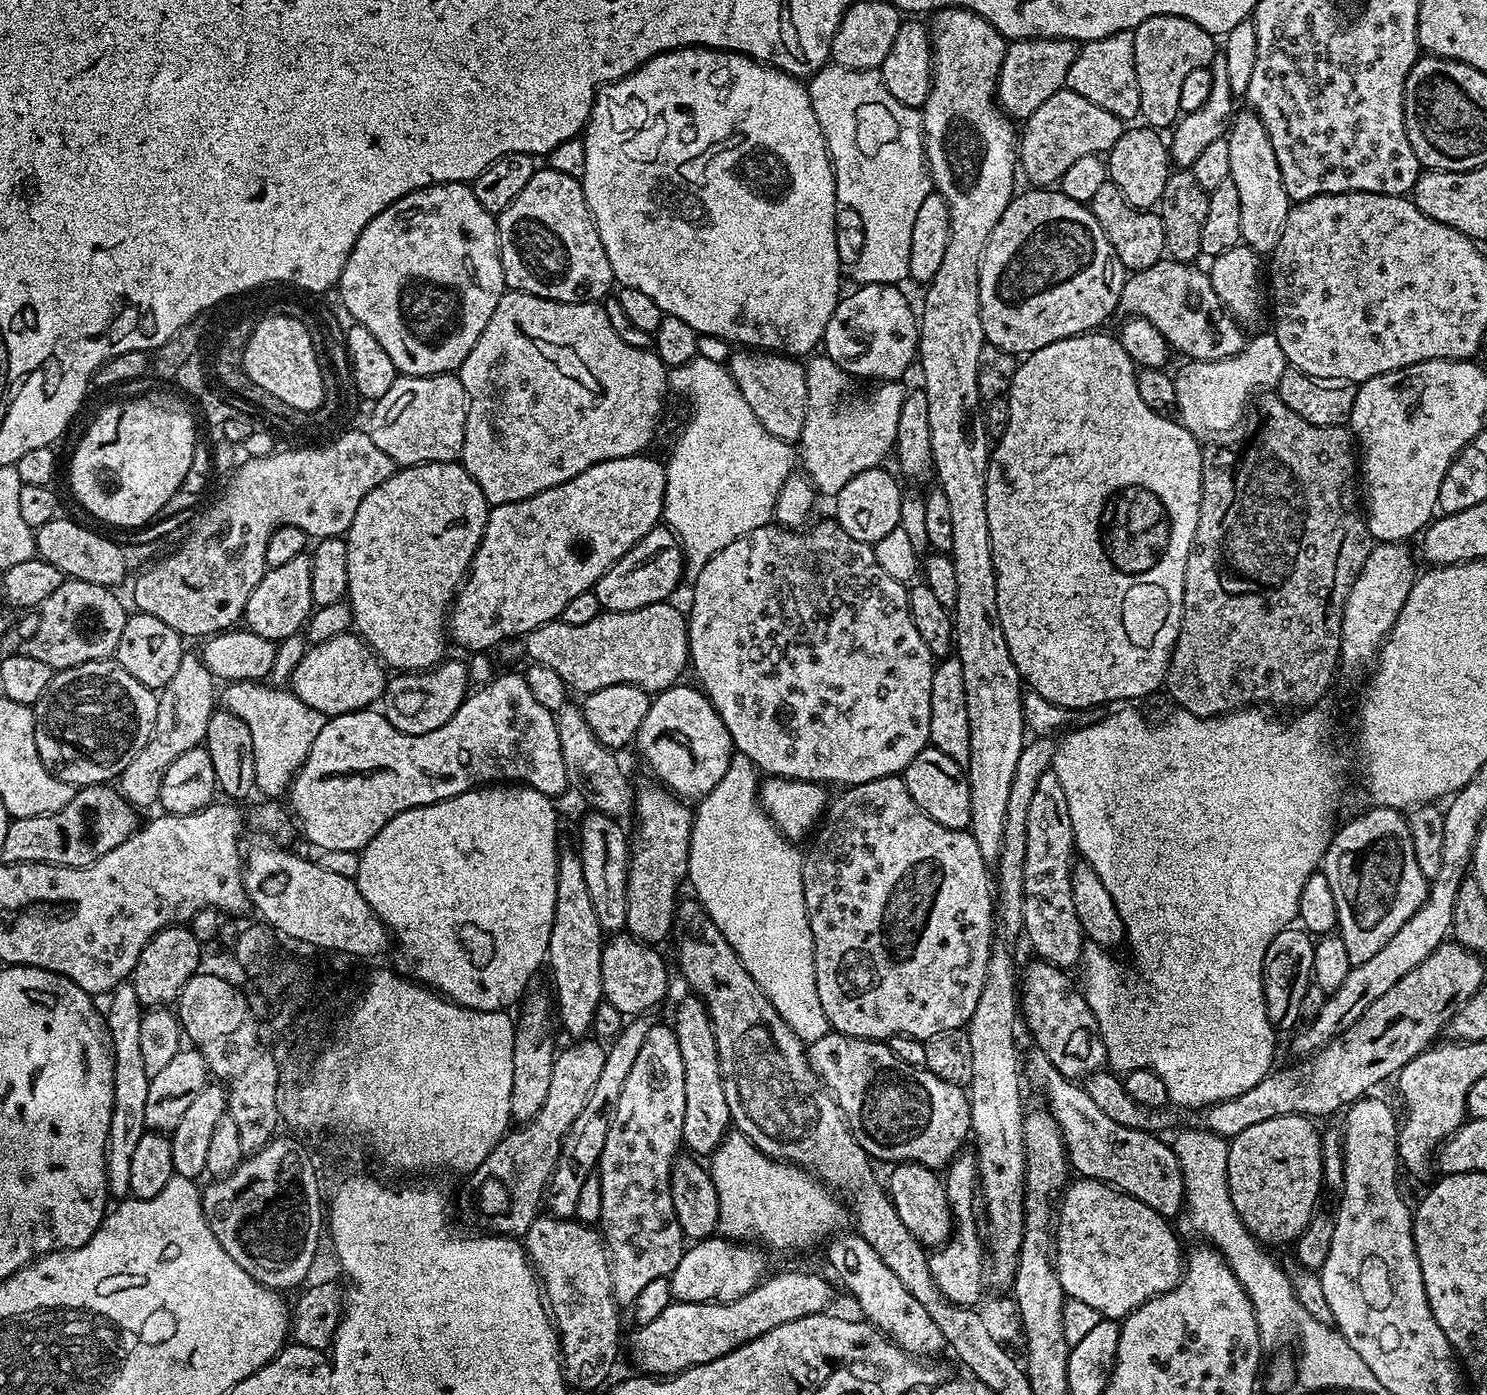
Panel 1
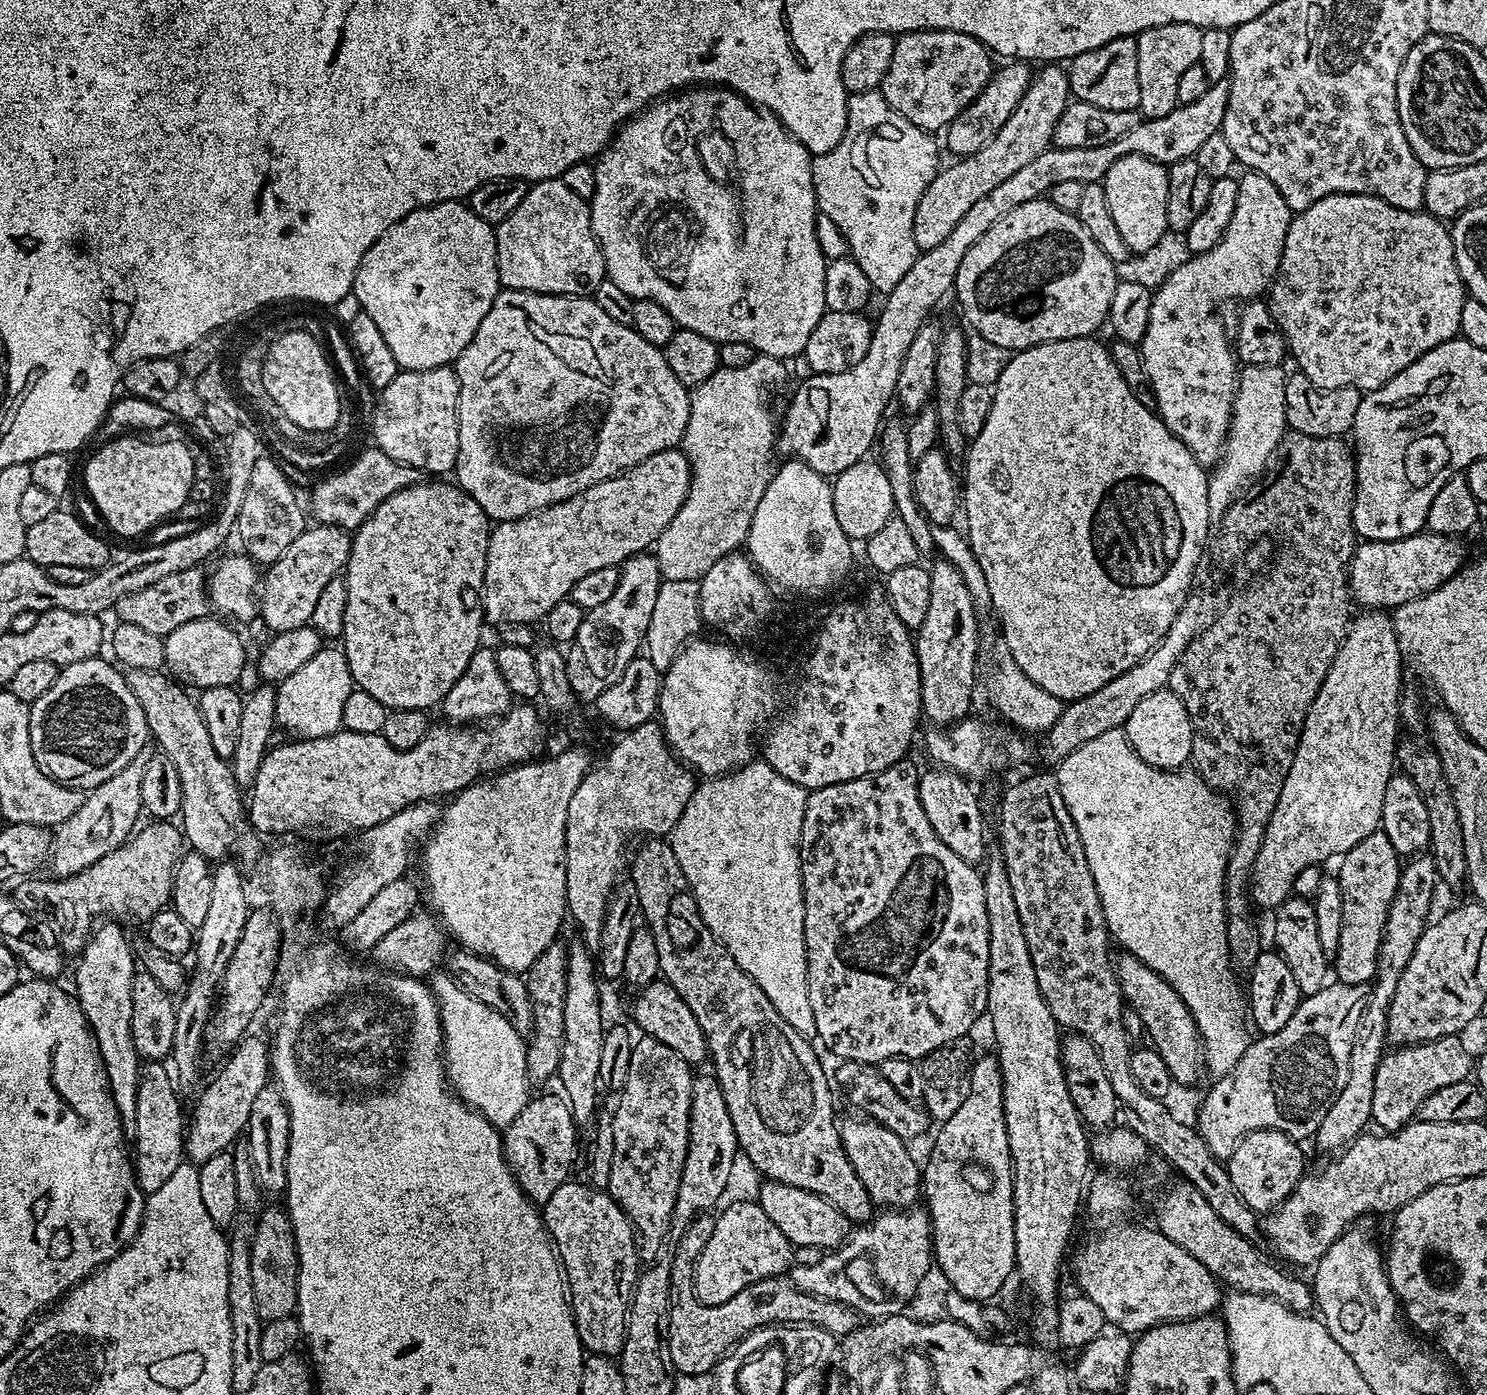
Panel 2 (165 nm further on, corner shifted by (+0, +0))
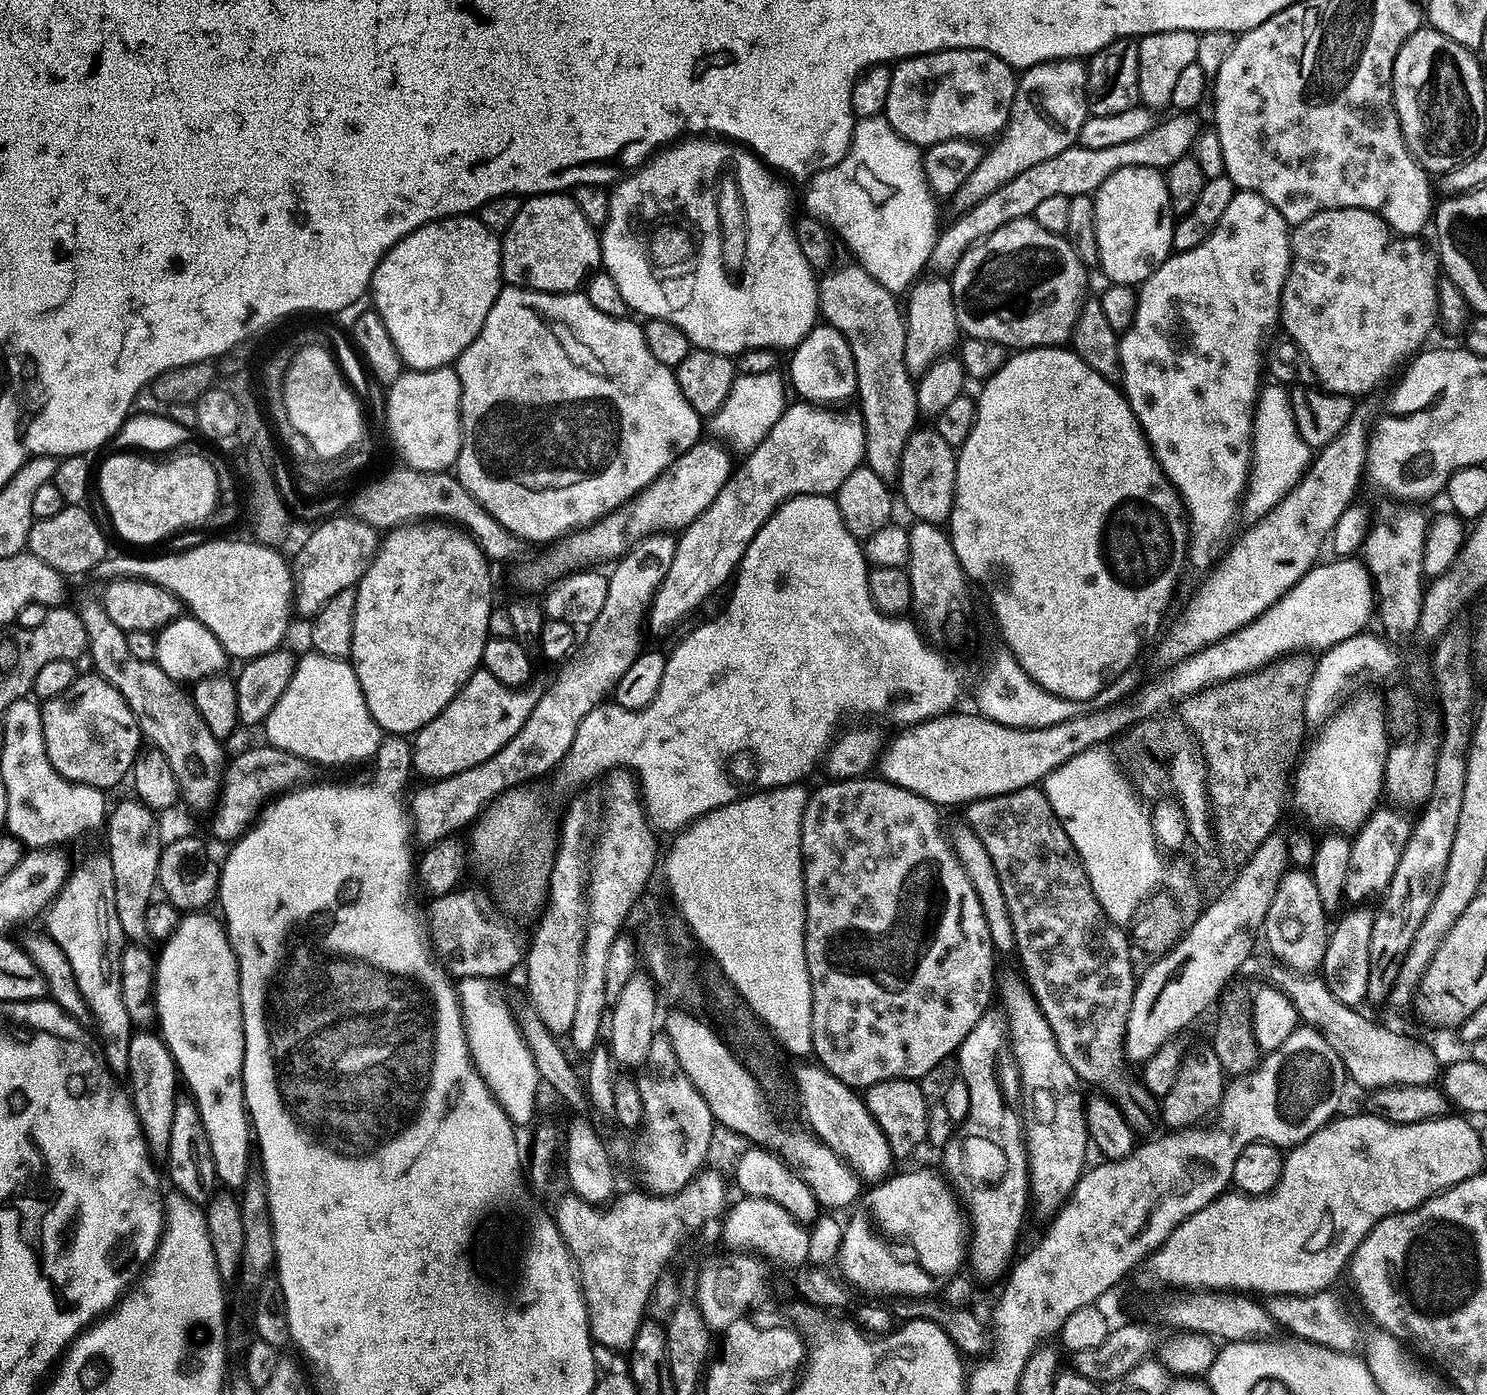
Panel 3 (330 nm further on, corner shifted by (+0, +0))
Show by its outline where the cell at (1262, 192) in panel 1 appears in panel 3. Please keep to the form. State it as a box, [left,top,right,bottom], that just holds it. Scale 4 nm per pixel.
[1119,190,1292,568]

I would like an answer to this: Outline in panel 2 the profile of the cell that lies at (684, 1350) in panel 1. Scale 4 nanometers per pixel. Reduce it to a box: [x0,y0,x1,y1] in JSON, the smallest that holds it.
[790,1207,934,1318]

